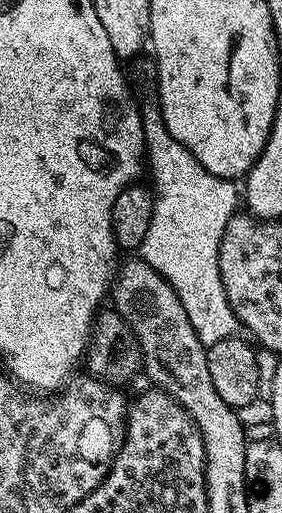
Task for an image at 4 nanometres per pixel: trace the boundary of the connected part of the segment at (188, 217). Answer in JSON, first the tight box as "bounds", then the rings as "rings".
{"bounds":[139,104,239,347],"rings":[[[152,104],[140,106],[147,169],[153,172],[155,200],[151,228],[147,230],[147,239],[143,239],[139,257],[177,292],[191,327],[195,327],[199,339],[208,347],[219,343],[219,339],[234,336],[239,329],[219,275],[219,243],[227,223],[238,212],[239,189],[230,178],[211,175],[179,139],[171,136],[161,121],[160,104]]]}

